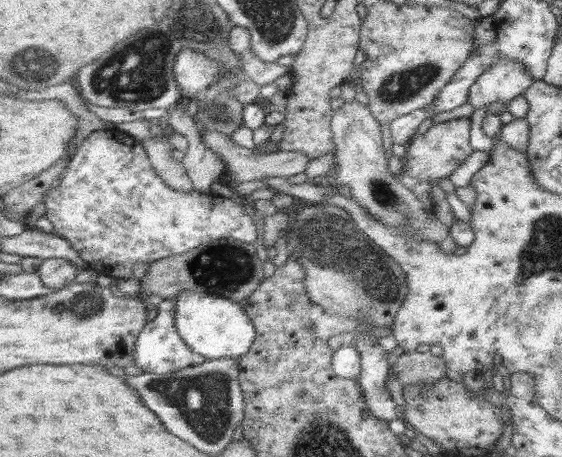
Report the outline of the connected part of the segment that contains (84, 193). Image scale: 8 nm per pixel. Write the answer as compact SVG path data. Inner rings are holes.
M117 128L95 131L83 141L83 144L70 161L70 165L68 165L63 175L61 184L47 194L44 204L47 208L47 214L45 216L53 222L55 227L54 231L64 236L66 239L69 239L76 248L76 251L80 252L82 259L85 259L91 265L91 268L96 270L99 274L110 275L113 278L120 277L122 279L145 281L153 263L160 261L160 259L172 257L173 255L184 255L200 247L203 243L215 239L233 237L234 239L240 239L246 243L253 244L256 244L256 241L260 239L258 225L256 225L256 221L248 215L246 207L242 207L242 204L240 205L232 199L215 195L213 192L211 194L203 194L196 189L191 192L185 192L184 190L177 190L175 187L172 187L171 184L156 171L151 156L148 155L145 146L134 137Z

